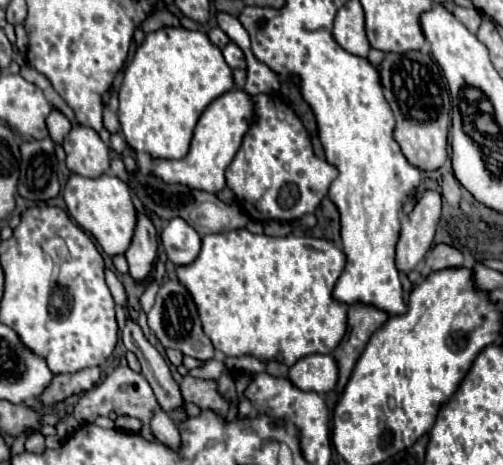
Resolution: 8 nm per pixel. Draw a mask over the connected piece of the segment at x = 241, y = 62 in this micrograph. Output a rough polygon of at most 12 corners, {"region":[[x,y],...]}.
{"region":[[237,44],[223,48],[229,68],[247,68],[245,56]]}

